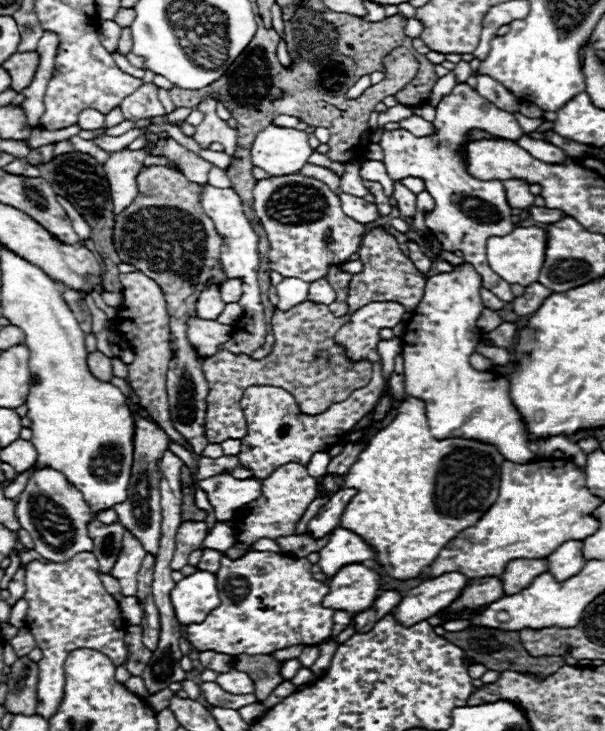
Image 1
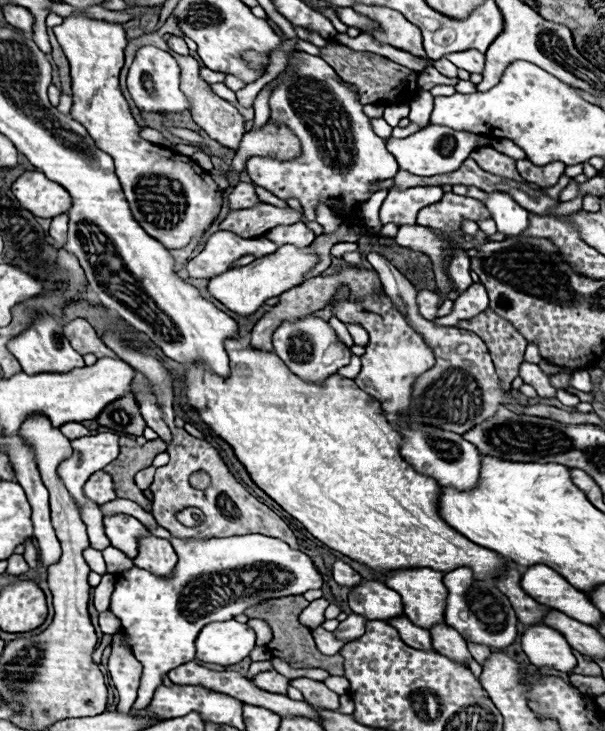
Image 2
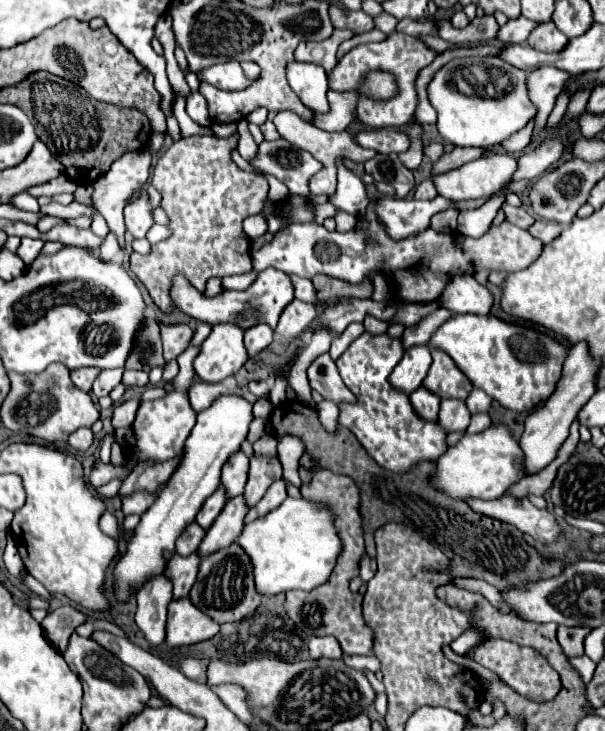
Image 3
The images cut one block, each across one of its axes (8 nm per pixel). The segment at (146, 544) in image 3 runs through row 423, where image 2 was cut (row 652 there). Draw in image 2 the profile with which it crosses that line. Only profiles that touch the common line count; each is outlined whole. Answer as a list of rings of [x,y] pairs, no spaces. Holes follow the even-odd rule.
[[[226,620],[206,624],[196,638],[196,658],[220,666],[238,664],[254,650],[256,634],[248,624]]]

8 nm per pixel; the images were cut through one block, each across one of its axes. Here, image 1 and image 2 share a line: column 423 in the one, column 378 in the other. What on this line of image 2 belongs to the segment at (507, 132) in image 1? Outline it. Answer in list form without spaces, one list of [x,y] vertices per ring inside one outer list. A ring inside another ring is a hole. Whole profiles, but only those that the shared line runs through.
[[[292,50],[288,52],[286,68],[276,76],[280,84],[276,84],[270,92],[268,106],[270,106],[270,120],[274,124],[288,126],[300,140],[302,152],[294,160],[274,160],[270,156],[252,156],[246,160],[246,172],[256,186],[270,190],[274,196],[288,200],[300,200],[304,214],[308,220],[314,220],[314,206],[324,202],[328,206],[346,204],[346,220],[358,218],[356,212],[360,206],[370,198],[370,184],[376,180],[388,180],[398,172],[398,164],[394,156],[386,150],[386,140],[378,138],[372,132],[370,118],[362,112],[362,104],[358,100],[356,88],[352,84],[342,82],[336,72],[318,56],[310,56],[306,52]]]

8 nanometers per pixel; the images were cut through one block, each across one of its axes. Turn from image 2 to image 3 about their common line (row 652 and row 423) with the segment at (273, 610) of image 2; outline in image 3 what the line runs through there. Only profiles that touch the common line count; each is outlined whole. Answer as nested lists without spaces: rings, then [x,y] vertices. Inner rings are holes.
[[[286,400],[276,406],[274,416],[270,416],[272,430],[276,436],[292,434],[302,438],[306,442],[306,452],[314,456],[322,464],[322,468],[336,474],[346,474],[360,484],[366,534],[364,540],[368,556],[376,558],[374,532],[388,522],[396,522],[414,528],[422,538],[440,548],[452,562],[446,568],[450,574],[482,578],[498,590],[506,588],[508,584],[520,584],[520,580],[540,580],[540,576],[558,576],[562,572],[562,564],[552,558],[546,560],[524,540],[524,534],[516,526],[480,516],[472,512],[464,502],[452,500],[448,494],[444,496],[444,492],[428,484],[428,472],[434,470],[434,464],[418,464],[414,472],[392,476],[390,472],[384,472],[376,464],[376,460],[368,456],[368,452],[364,452],[362,444],[356,440],[356,436],[352,436],[352,432],[348,432],[348,428],[338,424],[334,432],[328,432],[320,424],[316,408],[308,408],[302,404],[300,410],[298,406],[300,400]]]

